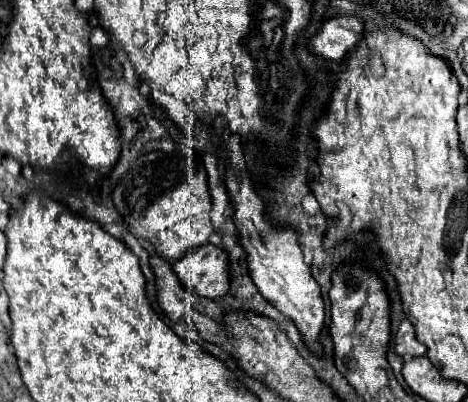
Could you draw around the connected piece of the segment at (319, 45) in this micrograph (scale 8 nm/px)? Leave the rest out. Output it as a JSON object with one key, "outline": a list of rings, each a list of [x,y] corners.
{"outline":[[[357,17],[329,19],[313,37],[311,49],[325,59],[341,61],[363,39],[363,33],[365,23],[361,23]]]}

